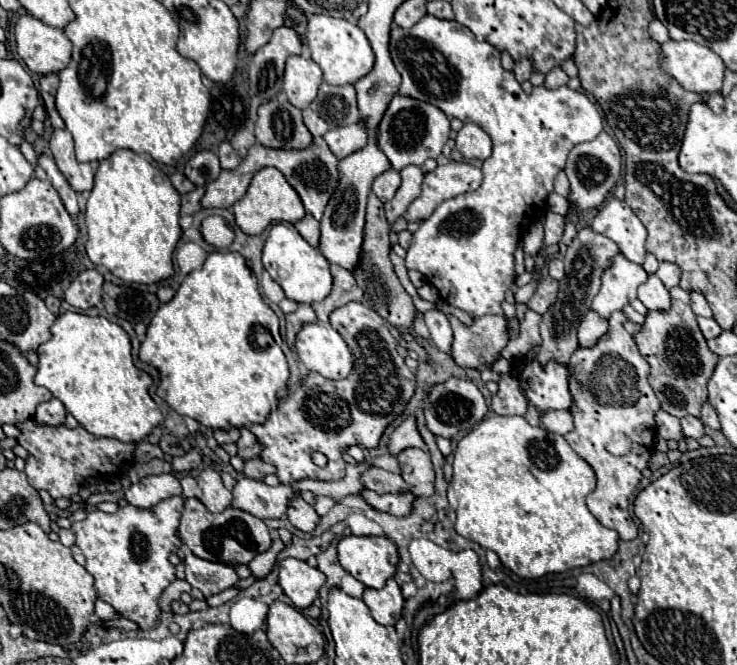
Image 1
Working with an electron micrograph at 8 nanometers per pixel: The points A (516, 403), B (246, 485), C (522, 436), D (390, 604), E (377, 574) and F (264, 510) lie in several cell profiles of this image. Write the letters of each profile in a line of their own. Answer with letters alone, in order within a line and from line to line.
A
B F
C
D
E

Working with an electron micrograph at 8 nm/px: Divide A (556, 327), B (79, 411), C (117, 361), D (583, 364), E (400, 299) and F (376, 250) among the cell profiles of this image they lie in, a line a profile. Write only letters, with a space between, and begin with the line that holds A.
A
B C
D
E F

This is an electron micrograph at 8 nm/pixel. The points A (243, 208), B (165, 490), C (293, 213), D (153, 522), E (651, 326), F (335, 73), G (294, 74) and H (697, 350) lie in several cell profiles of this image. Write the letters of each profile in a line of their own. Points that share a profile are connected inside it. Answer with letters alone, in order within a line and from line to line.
A C
B
D
E H
F
G

